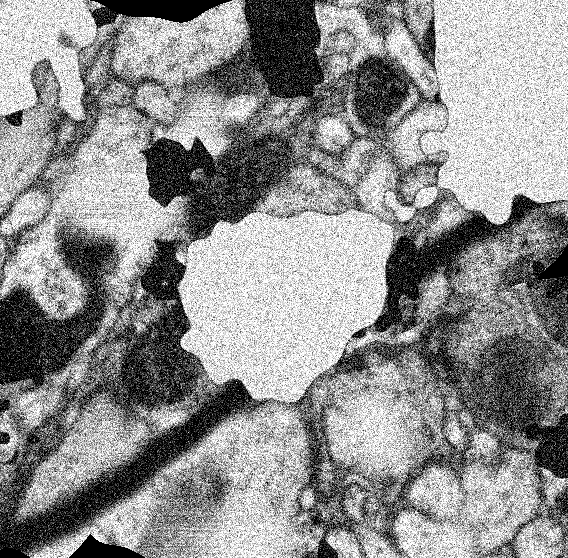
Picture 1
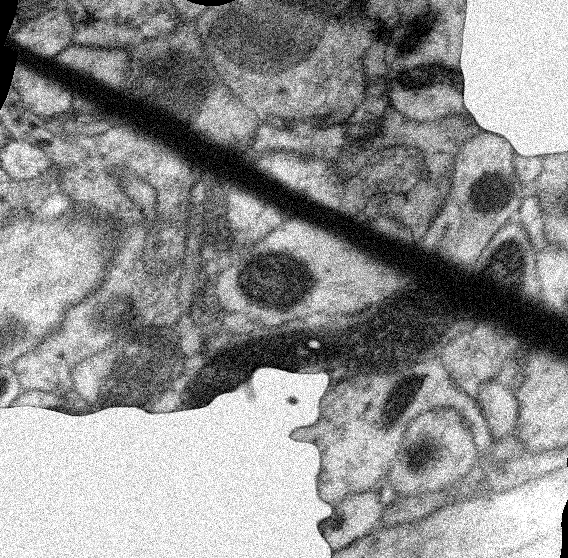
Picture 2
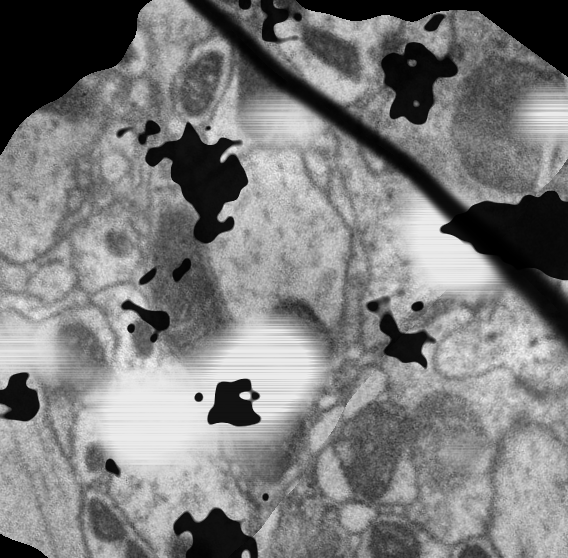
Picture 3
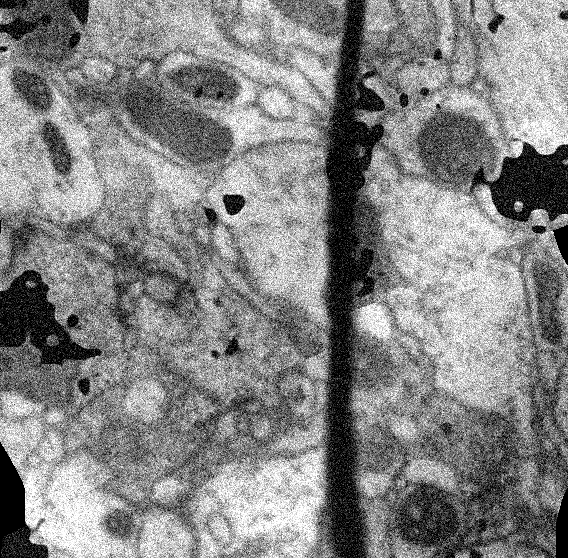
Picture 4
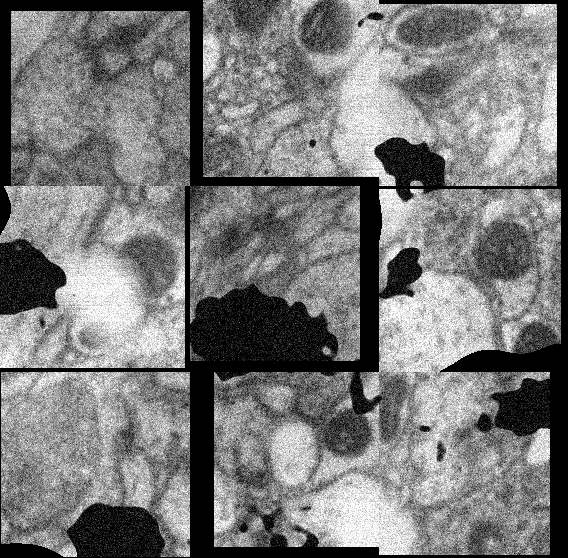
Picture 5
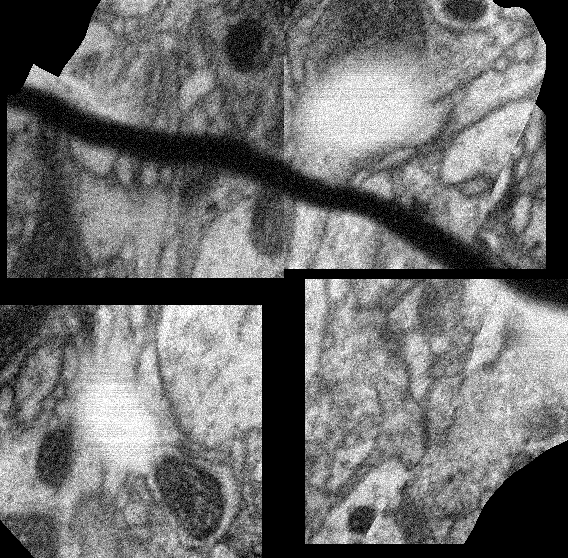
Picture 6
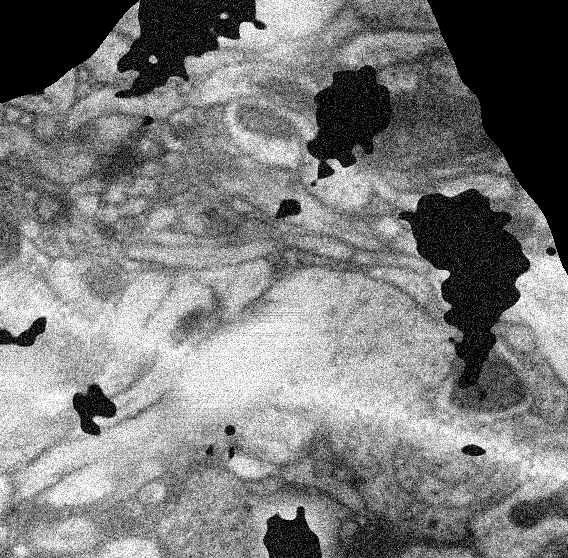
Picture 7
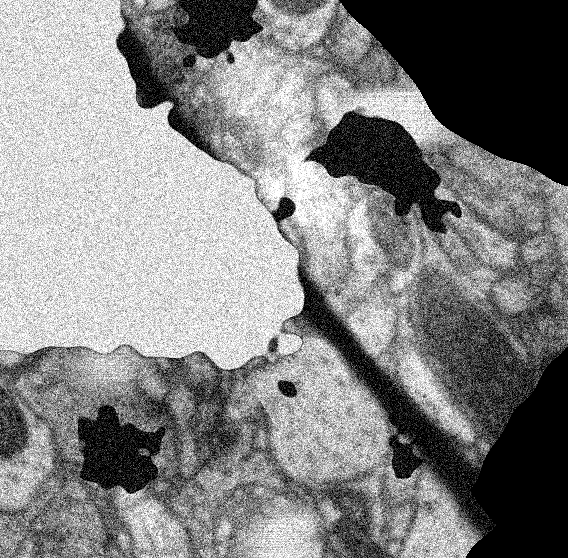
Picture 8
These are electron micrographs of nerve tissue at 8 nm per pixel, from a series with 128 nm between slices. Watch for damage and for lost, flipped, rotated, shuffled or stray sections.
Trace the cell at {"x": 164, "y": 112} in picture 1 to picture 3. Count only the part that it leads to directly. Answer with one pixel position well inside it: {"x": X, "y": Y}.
{"x": 54, "y": 280}

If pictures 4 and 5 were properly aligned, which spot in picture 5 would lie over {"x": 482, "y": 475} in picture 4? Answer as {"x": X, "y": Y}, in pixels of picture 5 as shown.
{"x": 460, "y": 214}

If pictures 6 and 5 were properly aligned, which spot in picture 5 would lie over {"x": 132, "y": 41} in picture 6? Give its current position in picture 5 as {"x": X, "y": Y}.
{"x": 399, "y": 460}

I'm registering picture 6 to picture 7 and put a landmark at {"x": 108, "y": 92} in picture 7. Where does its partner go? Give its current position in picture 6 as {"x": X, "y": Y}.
{"x": 117, "y": 52}

